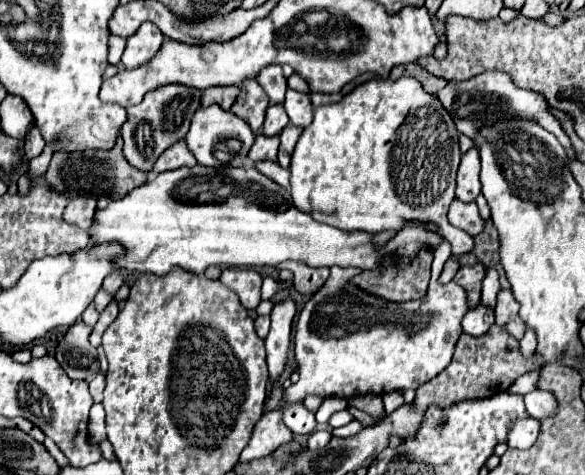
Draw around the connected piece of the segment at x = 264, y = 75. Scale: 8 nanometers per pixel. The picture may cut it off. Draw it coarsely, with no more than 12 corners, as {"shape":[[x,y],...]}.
{"shape":[[265,66],[255,80],[273,104],[283,102],[287,80],[281,66]]}

